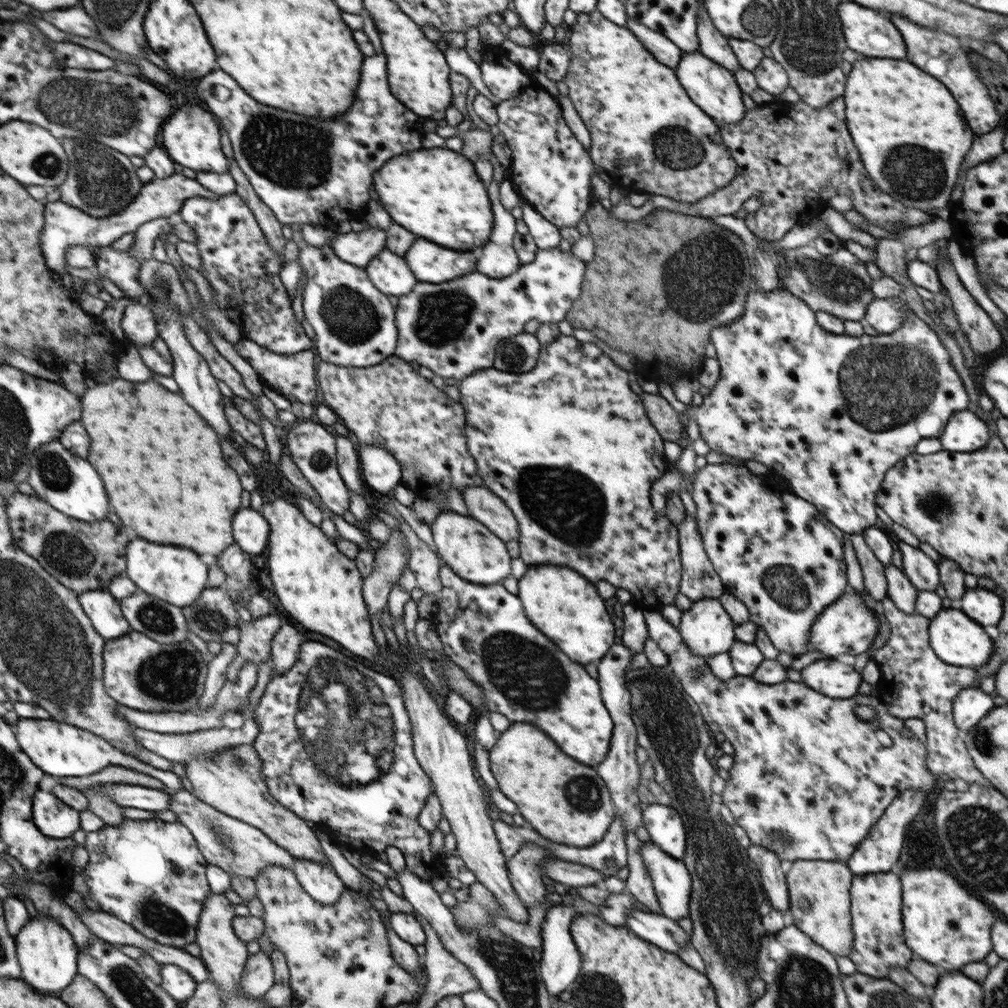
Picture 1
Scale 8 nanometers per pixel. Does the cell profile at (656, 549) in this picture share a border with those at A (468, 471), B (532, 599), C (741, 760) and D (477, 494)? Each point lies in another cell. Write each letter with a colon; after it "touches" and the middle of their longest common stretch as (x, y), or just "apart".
A: touches (466, 444)
B: touches (567, 567)
C: touches (651, 610)
D: touches (507, 507)

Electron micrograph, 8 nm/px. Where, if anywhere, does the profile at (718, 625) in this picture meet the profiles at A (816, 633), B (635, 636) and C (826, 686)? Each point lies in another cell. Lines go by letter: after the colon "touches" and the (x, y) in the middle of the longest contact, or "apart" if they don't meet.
A: apart
B: apart
C: apart

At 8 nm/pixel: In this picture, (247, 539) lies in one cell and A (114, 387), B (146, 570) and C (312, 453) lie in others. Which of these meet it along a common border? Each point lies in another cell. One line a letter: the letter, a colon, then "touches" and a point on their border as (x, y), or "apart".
A: touches (233, 528)
B: apart
C: apart

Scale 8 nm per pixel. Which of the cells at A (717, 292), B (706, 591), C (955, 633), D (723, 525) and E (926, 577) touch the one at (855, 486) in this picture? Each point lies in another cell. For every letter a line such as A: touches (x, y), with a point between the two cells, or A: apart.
A: touches (732, 320)
B: apart
C: apart
D: touches (818, 510)
E: apart

